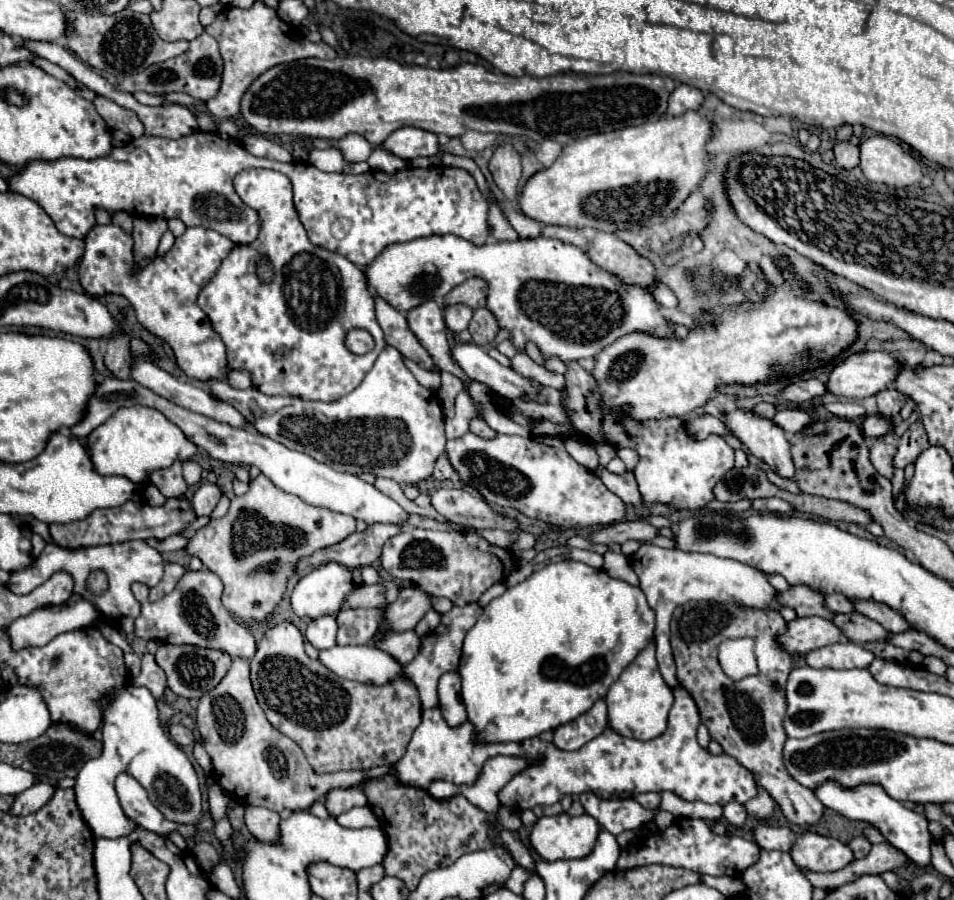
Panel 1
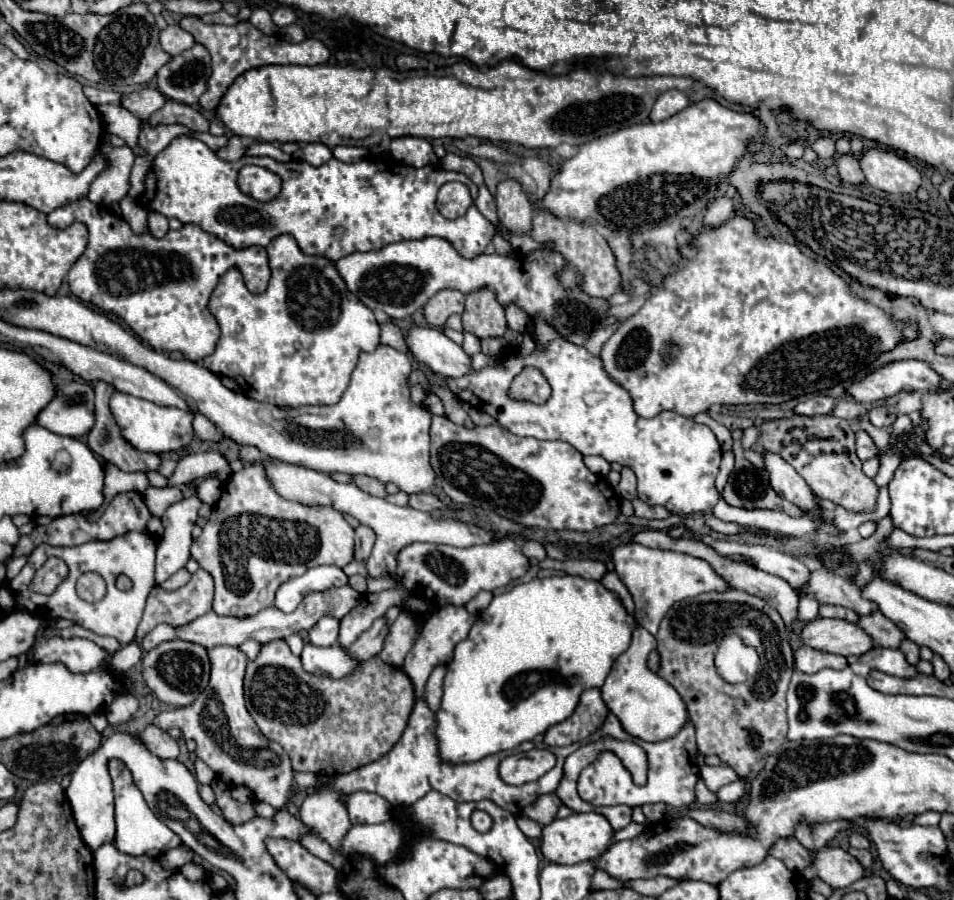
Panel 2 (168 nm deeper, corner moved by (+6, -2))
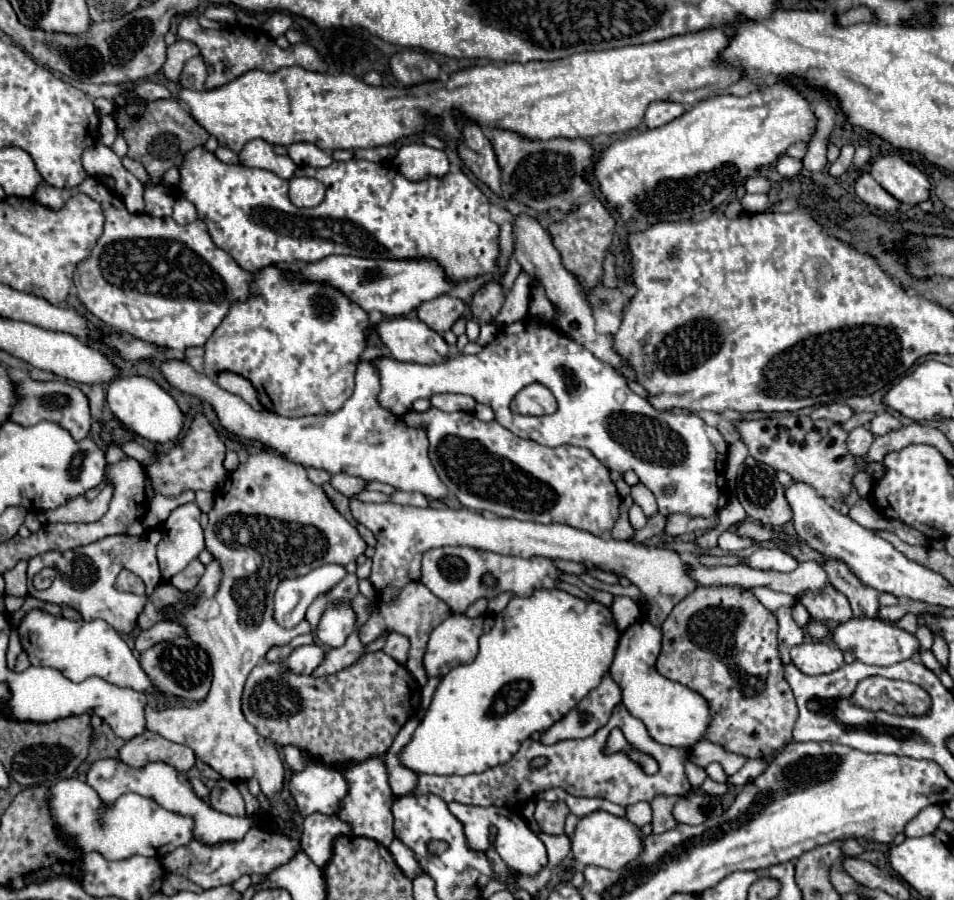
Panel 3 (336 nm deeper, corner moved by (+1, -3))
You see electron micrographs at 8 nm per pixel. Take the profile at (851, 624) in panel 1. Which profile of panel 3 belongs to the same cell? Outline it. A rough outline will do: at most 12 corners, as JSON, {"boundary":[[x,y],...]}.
{"boundary":[[832,583],[798,601],[814,621],[852,619],[848,599]]}

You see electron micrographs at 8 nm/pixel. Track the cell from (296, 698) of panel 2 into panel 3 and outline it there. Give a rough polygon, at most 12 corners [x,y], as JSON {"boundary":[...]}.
{"boundary":[[384,651],[320,679],[248,675],[264,739],[326,767],[384,755],[420,685]]}

